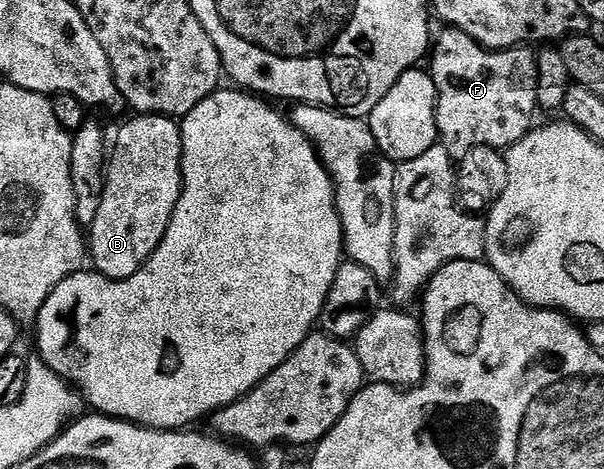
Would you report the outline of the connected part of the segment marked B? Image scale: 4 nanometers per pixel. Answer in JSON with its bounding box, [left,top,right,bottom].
[88,114,181,282]

